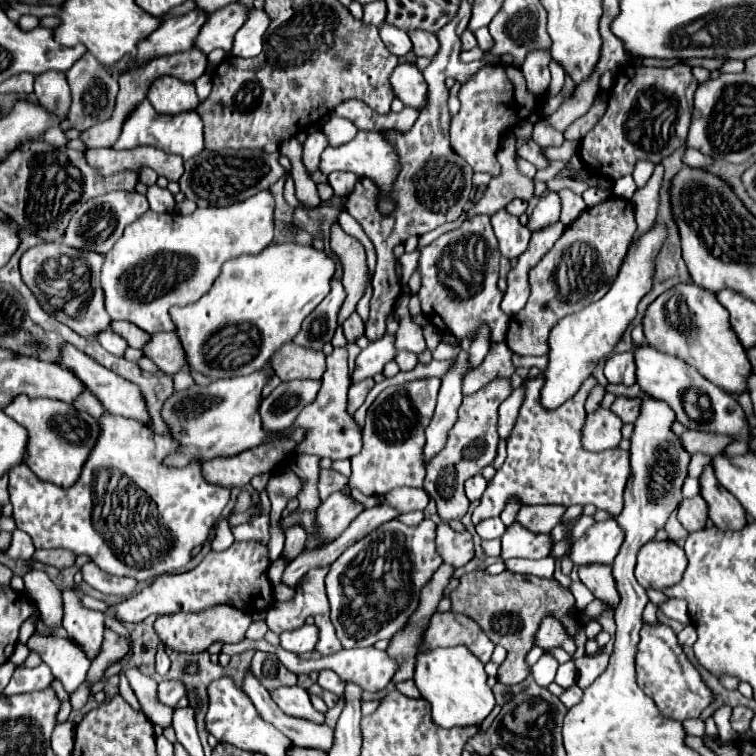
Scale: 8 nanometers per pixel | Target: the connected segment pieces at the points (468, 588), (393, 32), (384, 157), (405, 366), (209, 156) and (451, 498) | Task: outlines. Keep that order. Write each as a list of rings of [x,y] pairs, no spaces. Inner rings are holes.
[[[470,571],[460,577],[460,585],[450,593],[450,599],[454,613],[472,617],[496,645],[506,647],[508,657],[497,672],[497,680],[506,687],[518,685],[530,675],[526,655],[536,645],[534,635],[546,615],[554,615],[570,637],[574,637],[576,629],[580,627],[578,613],[572,613],[572,609],[576,609],[576,601],[572,593],[556,579],[540,579],[534,575],[528,577],[512,571],[504,571],[500,575],[488,575],[486,571]]]
[[[388,23],[380,25],[380,37],[386,43],[386,47],[396,55],[396,57],[406,57],[412,51],[412,41],[406,35],[406,31],[394,29]]]
[[[360,131],[350,143],[340,145],[340,147],[326,147],[322,157],[320,157],[320,171],[324,175],[332,171],[352,171],[358,177],[366,177],[374,181],[378,187],[378,211],[386,217],[396,209],[396,201],[392,197],[392,185],[398,177],[400,161],[394,145],[382,135],[382,133],[372,133],[372,131]]]
[[[402,350],[396,357],[396,363],[398,363],[400,371],[410,371],[417,365],[418,357],[410,351]]]
[[[204,149],[202,153],[184,163],[184,175],[182,179],[178,179],[178,185],[186,199],[194,201],[198,207],[226,207],[232,203],[246,201],[248,197],[264,189],[270,189],[272,183],[284,177],[286,169],[280,167],[278,159],[280,151],[268,155],[262,149]]]
[[[494,379],[480,391],[466,395],[464,403],[460,405],[460,415],[456,425],[452,427],[448,435],[448,443],[430,461],[426,467],[426,479],[424,479],[424,491],[436,501],[438,517],[442,521],[452,521],[452,519],[462,519],[468,511],[468,497],[464,495],[464,481],[478,475],[486,465],[490,465],[496,457],[496,447],[498,447],[498,407],[500,403],[512,393],[510,379]]]

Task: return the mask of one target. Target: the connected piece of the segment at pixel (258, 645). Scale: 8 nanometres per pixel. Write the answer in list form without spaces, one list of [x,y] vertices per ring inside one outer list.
[[[244,639],[244,641],[236,643],[236,645],[224,645],[221,652],[232,657],[232,655],[242,655],[244,651],[250,651],[250,649],[252,649],[252,651],[264,651],[264,653],[274,653],[274,655],[278,655],[278,659],[280,659],[292,673],[296,673],[296,675],[300,675],[300,673],[310,673],[310,671],[332,669],[332,671],[336,671],[336,673],[340,675],[342,681],[354,681],[354,683],[358,683],[364,691],[370,691],[370,693],[378,693],[378,691],[386,689],[386,685],[392,681],[394,673],[398,671],[398,661],[396,661],[394,657],[390,657],[386,651],[378,651],[376,647],[350,649],[350,651],[342,649],[342,651],[338,651],[338,653],[334,653],[334,655],[322,657],[322,659],[318,659],[318,661],[310,661],[310,659],[300,659],[298,655],[294,655],[294,653],[282,649],[282,647],[274,647],[274,645],[270,645],[268,641],[264,641],[264,639],[260,639],[260,641],[248,641],[248,639]]]

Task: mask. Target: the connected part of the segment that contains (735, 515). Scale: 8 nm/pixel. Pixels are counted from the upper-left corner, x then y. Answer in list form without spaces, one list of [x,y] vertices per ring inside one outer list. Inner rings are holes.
[[[706,465],[702,477],[700,477],[700,493],[710,505],[710,519],[714,527],[720,531],[738,531],[746,525],[746,511],[742,509],[740,501],[728,493],[728,489],[722,489],[714,477],[714,469]]]

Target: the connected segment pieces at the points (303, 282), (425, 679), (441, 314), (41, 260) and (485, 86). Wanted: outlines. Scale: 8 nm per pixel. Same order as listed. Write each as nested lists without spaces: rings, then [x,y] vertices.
[[[274,243],[256,255],[242,255],[226,261],[222,267],[222,275],[202,299],[186,307],[170,309],[170,317],[176,323],[176,333],[184,345],[190,369],[208,375],[212,381],[248,375],[262,369],[274,355],[274,351],[292,341],[292,337],[300,331],[302,321],[330,293],[330,281],[334,273],[334,259],[330,259],[324,251],[314,249],[312,245],[298,243]]]
[[[462,645],[426,651],[416,657],[414,683],[420,695],[430,703],[434,723],[438,723],[444,729],[482,725],[482,721],[490,715],[490,711],[496,705],[494,693],[486,685],[486,679],[488,677],[484,671],[484,663]]]
[[[478,215],[470,221],[464,221],[462,227],[440,235],[420,251],[418,265],[422,273],[422,287],[418,297],[422,301],[422,313],[432,321],[434,327],[440,331],[450,331],[460,341],[466,337],[474,341],[480,325],[484,323],[490,327],[490,343],[504,341],[510,317],[500,309],[502,293],[496,285],[498,263],[498,241],[488,215]]]
[[[42,243],[28,249],[20,259],[22,281],[30,287],[42,309],[54,315],[82,337],[94,337],[110,329],[112,317],[104,309],[104,293],[100,287],[100,269],[104,255],[74,249],[62,243]]]
[[[492,65],[480,69],[468,83],[464,83],[458,99],[462,107],[460,113],[452,117],[450,145],[474,171],[486,171],[496,177],[500,173],[500,165],[496,161],[500,141],[508,129],[516,127],[520,121],[530,117],[530,113],[534,113],[538,107],[536,97],[526,91],[526,81],[520,69],[512,65]]]

